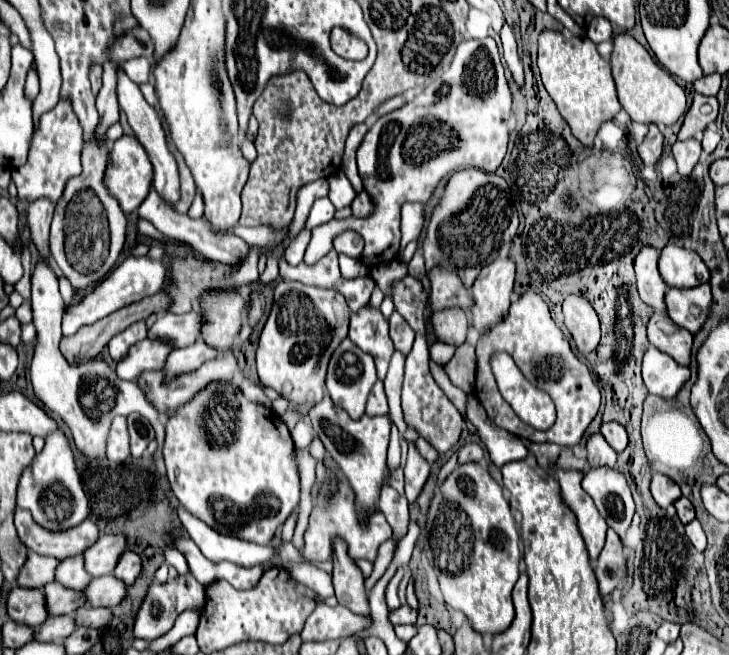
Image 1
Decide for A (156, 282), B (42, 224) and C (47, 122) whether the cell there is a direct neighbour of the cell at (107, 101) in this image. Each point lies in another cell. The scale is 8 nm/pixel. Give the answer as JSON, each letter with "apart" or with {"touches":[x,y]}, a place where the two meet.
{"A":{"touches":[98,281]},"B":{"touches":[50,227]},"C":{"touches":[76,175]}}

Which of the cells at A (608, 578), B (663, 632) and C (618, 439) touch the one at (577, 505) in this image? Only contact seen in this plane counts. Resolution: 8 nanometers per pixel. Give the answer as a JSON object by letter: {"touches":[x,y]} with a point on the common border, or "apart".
{"A":{"touches":[602,547]},"B":"apart","C":"apart"}

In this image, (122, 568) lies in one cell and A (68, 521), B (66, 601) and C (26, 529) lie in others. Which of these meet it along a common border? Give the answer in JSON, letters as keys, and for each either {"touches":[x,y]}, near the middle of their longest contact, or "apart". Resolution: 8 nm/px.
{"A":"apart","B":"apart","C":"apart"}

